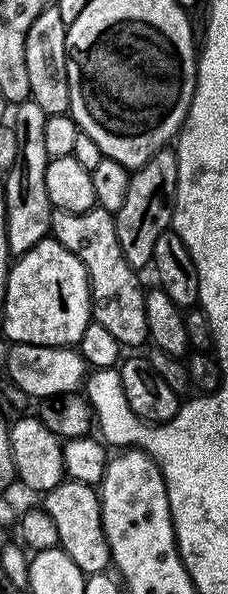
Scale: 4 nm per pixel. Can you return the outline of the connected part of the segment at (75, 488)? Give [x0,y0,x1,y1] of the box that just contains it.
[41,479,111,575]

